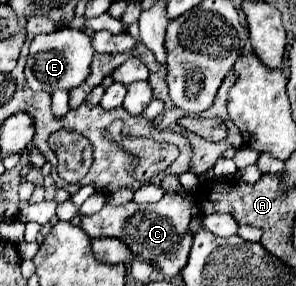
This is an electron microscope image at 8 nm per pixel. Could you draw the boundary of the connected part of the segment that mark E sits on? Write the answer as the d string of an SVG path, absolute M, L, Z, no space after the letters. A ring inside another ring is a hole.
M61 28L49 34L37 34L31 40L27 66L25 66L25 78L31 90L43 90L53 94L55 90L71 90L77 88L85 76L89 74L89 64L93 58L93 46L91 38L75 28Z

